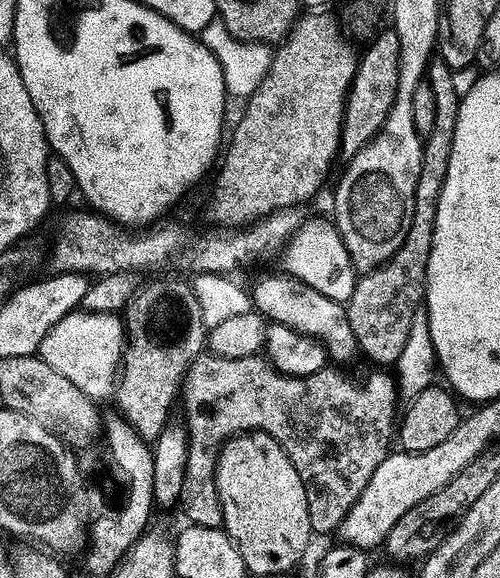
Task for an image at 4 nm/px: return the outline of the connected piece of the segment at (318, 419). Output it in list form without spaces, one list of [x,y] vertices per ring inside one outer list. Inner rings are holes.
[[[204,354],[204,364],[193,361],[182,385],[184,412],[192,419],[188,419],[186,424],[191,440],[185,485],[182,486],[179,501],[188,515],[187,523],[197,528],[224,528],[223,507],[220,505],[220,496],[216,489],[216,467],[219,466],[221,448],[241,433],[265,432],[272,436],[277,445],[289,444],[286,455],[311,489],[308,496],[313,529],[317,533],[335,533],[340,524],[346,522],[350,510],[354,510],[358,498],[362,498],[366,486],[370,486],[372,472],[335,472],[332,467],[337,464],[340,468],[356,468],[359,464],[370,463],[371,460],[376,466],[384,466],[380,464],[390,460],[390,453],[398,436],[398,417],[402,412],[400,385],[395,375],[387,376],[387,371],[378,371],[380,372],[370,373],[359,384],[344,373],[347,371],[336,366],[327,366],[313,376],[284,376],[269,359],[260,354],[237,360],[224,360],[212,354]]]

